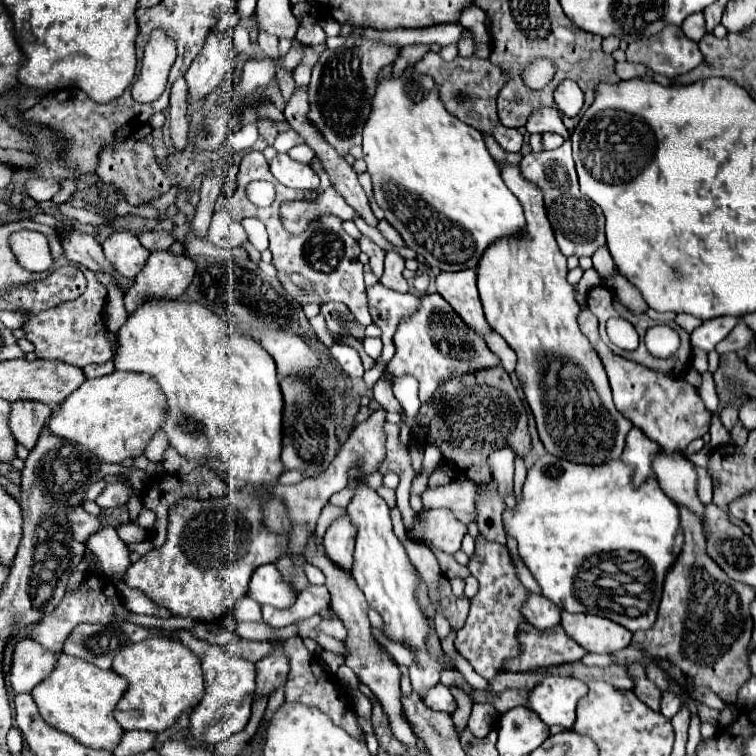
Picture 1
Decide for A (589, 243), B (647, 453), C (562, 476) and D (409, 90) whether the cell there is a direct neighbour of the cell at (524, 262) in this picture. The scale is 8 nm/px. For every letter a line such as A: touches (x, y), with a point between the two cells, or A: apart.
A: touches (543, 201)
B: touches (625, 441)
C: touches (581, 463)
D: touches (522, 209)

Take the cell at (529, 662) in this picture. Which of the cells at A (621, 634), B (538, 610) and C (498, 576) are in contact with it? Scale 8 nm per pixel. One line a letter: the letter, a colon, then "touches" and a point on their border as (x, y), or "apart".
A: touches (573, 638)
B: touches (542, 629)
C: touches (518, 645)

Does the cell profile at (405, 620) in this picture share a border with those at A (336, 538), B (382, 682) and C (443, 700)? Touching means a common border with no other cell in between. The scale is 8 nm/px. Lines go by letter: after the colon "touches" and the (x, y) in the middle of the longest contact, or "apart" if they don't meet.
A: touches (354, 541)
B: touches (360, 590)
C: touches (429, 689)

